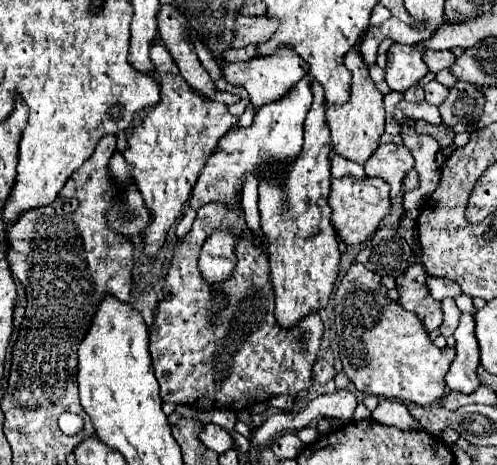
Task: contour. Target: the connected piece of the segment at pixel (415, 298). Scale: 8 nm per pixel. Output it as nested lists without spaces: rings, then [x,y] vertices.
[[[410,264],[408,272],[404,272],[404,276],[398,278],[398,304],[404,310],[414,312],[420,318],[424,330],[432,332],[440,326],[442,312],[440,302],[432,300],[432,296],[428,296],[428,290],[424,290],[424,278],[426,272],[422,264]]]

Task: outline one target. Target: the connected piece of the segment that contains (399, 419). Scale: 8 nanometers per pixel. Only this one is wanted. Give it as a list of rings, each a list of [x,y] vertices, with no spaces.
[[[388,398],[378,404],[378,408],[372,412],[372,418],[376,422],[382,422],[386,426],[396,426],[400,430],[412,430],[412,428],[422,430],[422,426],[408,414],[408,408],[404,404]]]

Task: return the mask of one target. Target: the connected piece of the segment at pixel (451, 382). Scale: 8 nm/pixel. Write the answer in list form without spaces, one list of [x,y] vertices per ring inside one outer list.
[[[468,312],[460,314],[460,324],[454,332],[456,340],[456,358],[450,364],[446,386],[450,390],[458,390],[464,394],[474,392],[480,382],[476,380],[476,370],[478,370],[478,360],[480,360],[480,350],[476,344],[474,336],[474,316]]]

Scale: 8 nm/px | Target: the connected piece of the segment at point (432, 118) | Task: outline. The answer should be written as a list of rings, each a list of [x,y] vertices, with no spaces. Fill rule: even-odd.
[[[402,100],[398,103],[397,109],[400,109],[408,119],[423,119],[436,125],[442,123],[438,107],[426,102],[426,100],[420,103]]]

